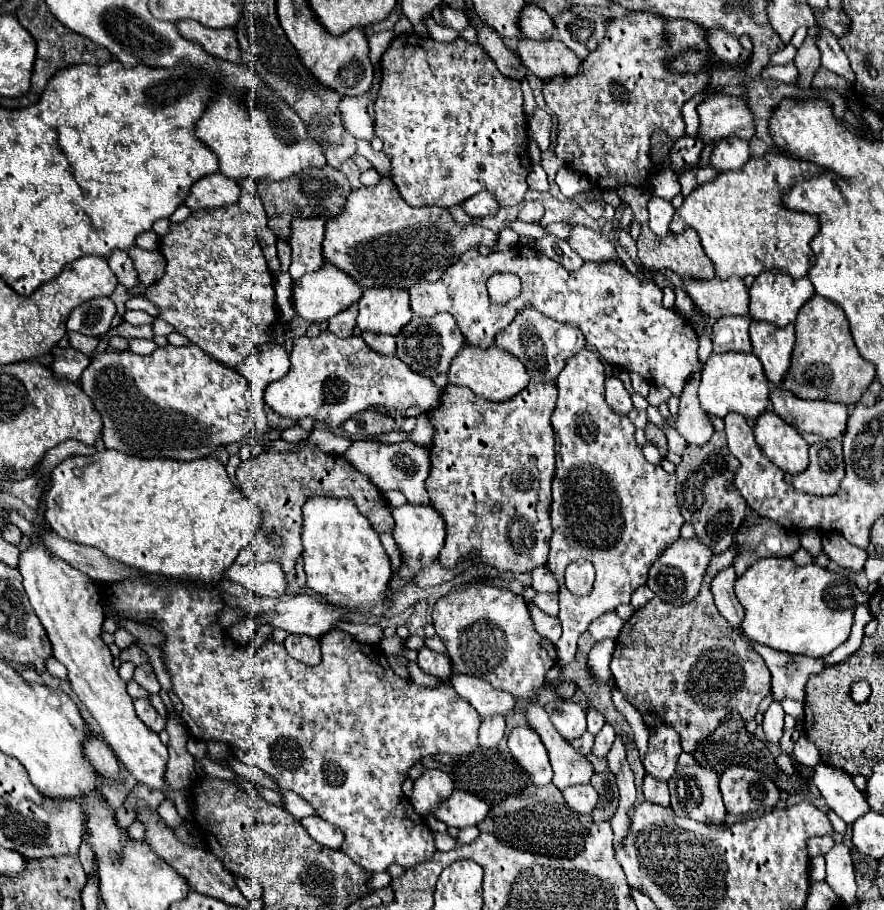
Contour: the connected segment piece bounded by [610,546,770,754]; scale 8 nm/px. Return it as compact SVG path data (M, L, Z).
M736 546L728 548L726 552L710 560L710 568L706 570L706 576L702 580L700 594L690 604L672 606L656 596L644 608L636 610L620 630L610 664L616 688L640 712L646 728L654 730L658 728L658 724L674 728L680 736L682 750L688 754L696 752L698 744L706 740L726 720L730 710L736 710L744 722L750 722L756 716L758 704L770 694L770 672L762 656L754 652L754 648L744 636L740 636L734 628L730 628L730 624L726 622L726 618L722 618L712 600L710 582L722 568L732 566L734 556L736 556Z

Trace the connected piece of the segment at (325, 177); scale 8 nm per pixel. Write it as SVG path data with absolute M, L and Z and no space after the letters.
M332 166L324 168L312 168L306 172L300 172L288 180L282 182L270 182L260 180L258 182L258 196L264 204L266 216L268 216L268 228L276 234L278 240L290 240L290 224L298 218L318 218L324 216L326 220L338 216L342 212L346 196L352 192L350 180Z

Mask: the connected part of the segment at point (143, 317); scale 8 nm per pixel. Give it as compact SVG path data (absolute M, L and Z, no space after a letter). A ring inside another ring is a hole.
M128 310L124 314L124 320L130 322L132 326L142 326L142 324L152 324L154 322L154 318L144 310Z

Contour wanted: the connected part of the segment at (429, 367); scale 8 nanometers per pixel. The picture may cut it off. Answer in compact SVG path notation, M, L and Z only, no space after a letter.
M436 314L432 318L420 318L414 316L412 322L396 336L398 340L398 358L408 364L414 372L434 378L438 374L446 374L450 368L450 362L458 354L458 350L464 346L462 332L456 326L456 320L450 314Z

